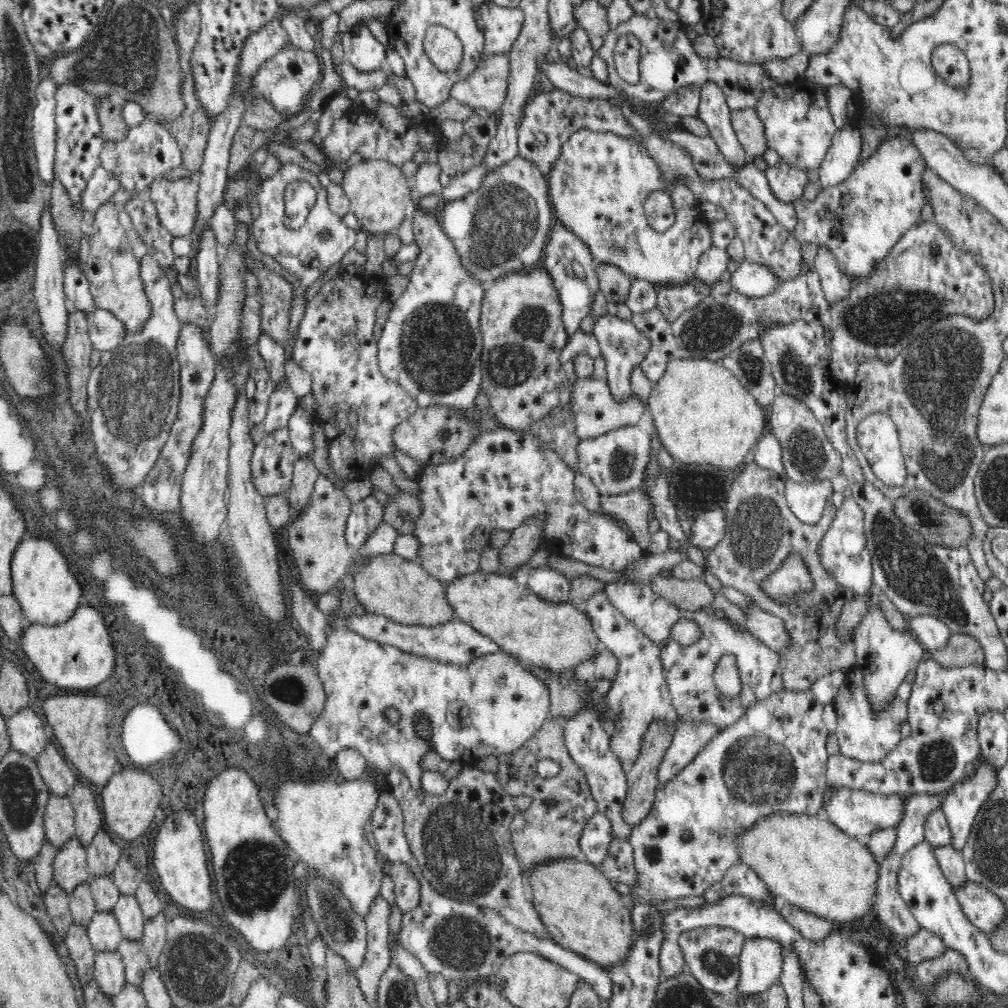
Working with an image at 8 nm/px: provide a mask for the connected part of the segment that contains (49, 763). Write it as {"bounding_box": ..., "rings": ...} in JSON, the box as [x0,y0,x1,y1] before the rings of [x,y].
{"bounding_box":[35,740,78,796],"rings":[[[51,740],[35,761],[48,790],[57,796],[66,795],[78,781],[78,775],[72,766],[60,757],[60,750],[56,749]]]}

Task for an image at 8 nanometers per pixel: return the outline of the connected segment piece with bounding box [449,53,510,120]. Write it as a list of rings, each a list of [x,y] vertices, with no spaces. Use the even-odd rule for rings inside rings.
[[[507,53],[486,55],[467,77],[454,82],[449,96],[473,109],[484,108],[484,114],[498,120],[507,95],[509,74]]]

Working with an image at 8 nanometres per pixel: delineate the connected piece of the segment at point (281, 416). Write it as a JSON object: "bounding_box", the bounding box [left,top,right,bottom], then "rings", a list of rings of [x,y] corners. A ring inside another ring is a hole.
{"bounding_box":[263,380,299,434],"rings":[[[287,380],[280,388],[275,388],[269,398],[267,413],[263,420],[266,434],[275,432],[276,429],[287,428],[290,417],[294,414],[299,404],[299,398],[288,386]]]}

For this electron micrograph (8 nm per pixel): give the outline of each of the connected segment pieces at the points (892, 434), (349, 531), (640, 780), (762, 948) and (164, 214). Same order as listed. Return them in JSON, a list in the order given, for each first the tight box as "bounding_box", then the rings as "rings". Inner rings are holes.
[{"bounding_box":[856,412,905,487],"rings":[[[885,412],[869,414],[861,418],[856,434],[860,450],[875,475],[890,487],[900,487],[905,482],[905,462],[895,422]]]},{"bounding_box":[344,494,383,550],"rings":[[[370,494],[352,504],[344,532],[348,545],[357,550],[362,544],[366,544],[368,536],[376,530],[378,524],[383,522],[383,517],[383,505],[374,495]]]},{"bounding_box":[620,723,673,825],"rings":[[[653,723],[651,728],[647,732],[645,737],[645,744],[643,745],[643,750],[640,758],[634,762],[632,769],[627,776],[628,782],[628,793],[626,798],[624,798],[624,806],[620,812],[620,818],[622,821],[628,822],[628,825],[636,825],[644,820],[645,816],[648,814],[652,804],[656,799],[656,792],[659,790],[658,768],[671,746],[673,734],[668,733],[668,729],[660,723]]]},{"bounding_box":[736,938,783,997],"rings":[[[747,938],[739,956],[740,982],[736,986],[739,997],[761,996],[779,982],[782,972],[783,950],[772,938]]]},{"bounding_box":[146,176,198,238],"rings":[[[160,176],[152,180],[146,196],[156,207],[162,226],[173,238],[192,236],[198,191],[196,177],[168,181]]]}]

